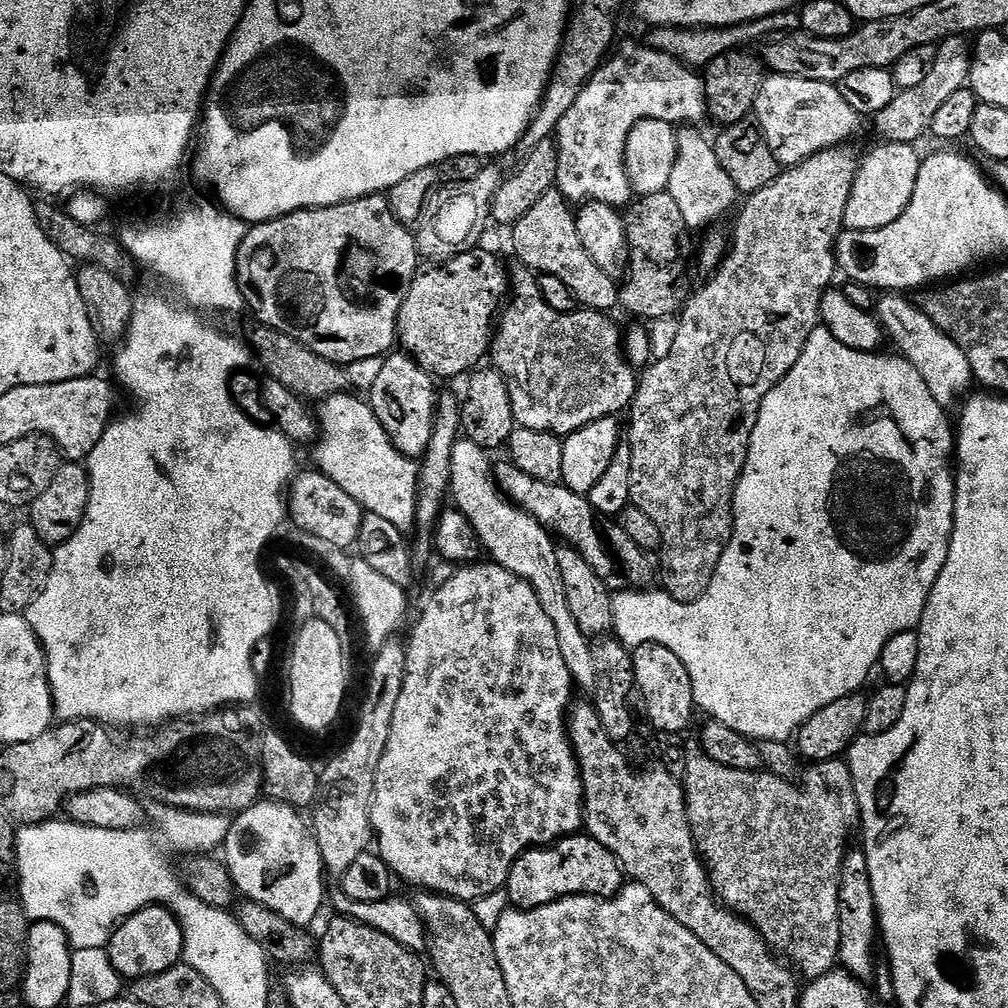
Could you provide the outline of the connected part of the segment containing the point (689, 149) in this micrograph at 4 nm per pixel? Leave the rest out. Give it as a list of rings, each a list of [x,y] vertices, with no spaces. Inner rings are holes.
[[[684,126],[679,129],[676,133],[676,142],[678,144],[678,150],[676,151],[676,157],[674,158],[674,168],[670,170],[670,182],[668,183],[667,192],[670,194],[670,198],[674,198],[674,202],[678,202],[678,210],[682,210],[682,218],[688,223],[689,229],[695,230],[695,228],[707,229],[709,226],[707,224],[712,224],[715,220],[720,220],[732,207],[735,209],[737,207],[736,199],[738,199],[738,193],[734,182],[730,182],[730,174],[726,174],[726,170],[722,170],[722,166],[718,162],[718,154],[716,153],[713,141],[711,139],[707,140],[702,133],[699,132],[699,127],[696,126]]]

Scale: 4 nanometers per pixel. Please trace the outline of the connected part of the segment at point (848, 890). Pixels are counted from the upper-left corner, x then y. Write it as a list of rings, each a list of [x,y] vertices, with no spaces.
[[[861,847],[847,849],[839,875],[839,965],[861,983],[875,979],[874,944],[878,942],[878,921],[869,862]]]

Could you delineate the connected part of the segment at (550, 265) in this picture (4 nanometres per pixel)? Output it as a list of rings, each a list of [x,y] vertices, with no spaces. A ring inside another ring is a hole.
[[[553,190],[542,194],[542,198],[538,198],[526,214],[522,214],[520,221],[511,225],[510,232],[512,248],[524,263],[521,265],[540,275],[542,298],[550,310],[575,312],[580,305],[593,312],[608,314],[613,311],[612,307],[620,304],[617,281],[611,280],[603,270],[598,270],[594,258],[586,254],[586,246],[582,246],[582,238],[578,238],[573,209],[561,192]],[[576,300],[580,304],[576,304]]]

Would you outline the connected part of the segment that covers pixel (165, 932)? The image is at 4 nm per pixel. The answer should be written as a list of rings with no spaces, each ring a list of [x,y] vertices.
[[[150,904],[117,924],[115,932],[108,940],[106,951],[114,970],[121,978],[133,981],[140,976],[162,974],[162,970],[170,970],[175,964],[181,963],[184,954],[180,919],[169,908]]]

